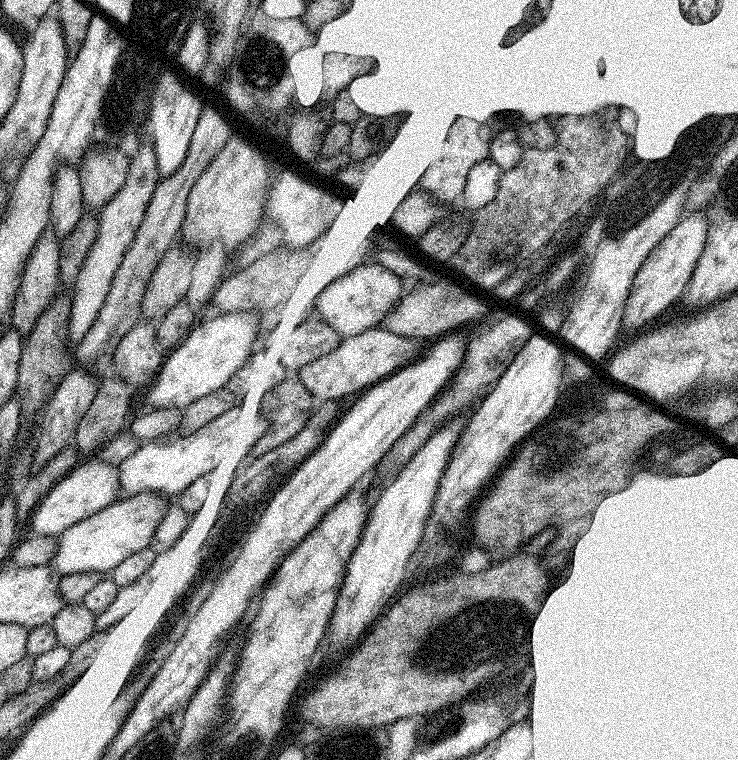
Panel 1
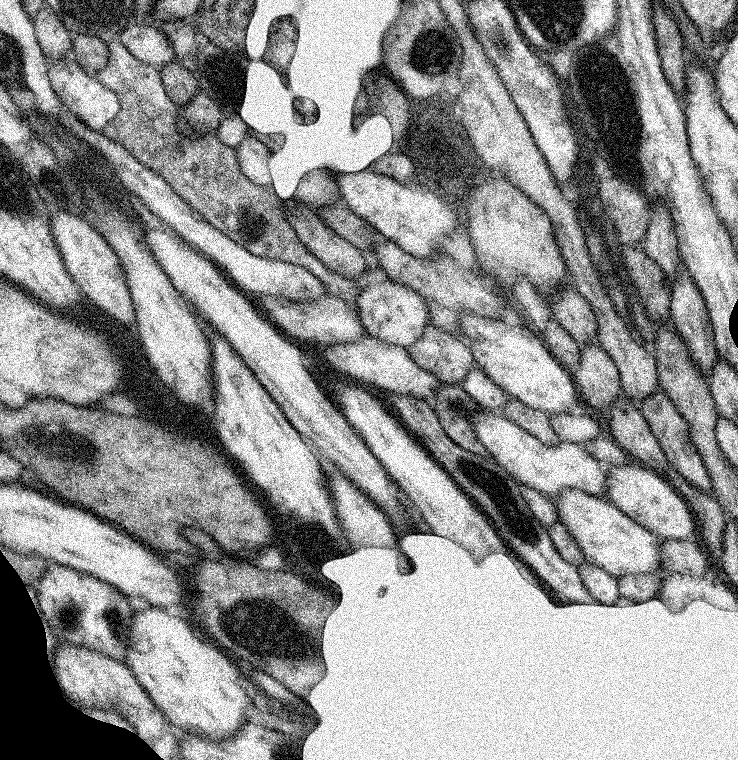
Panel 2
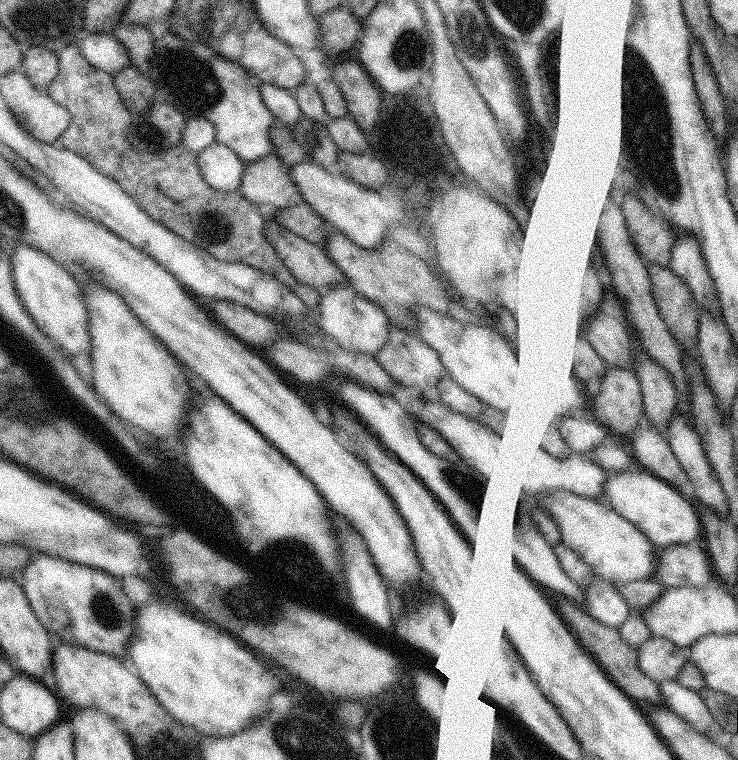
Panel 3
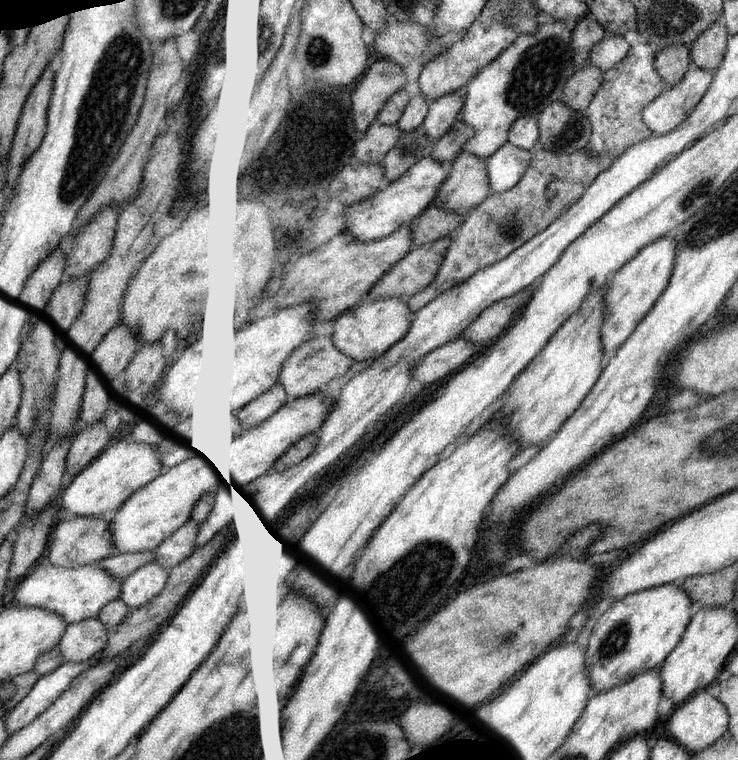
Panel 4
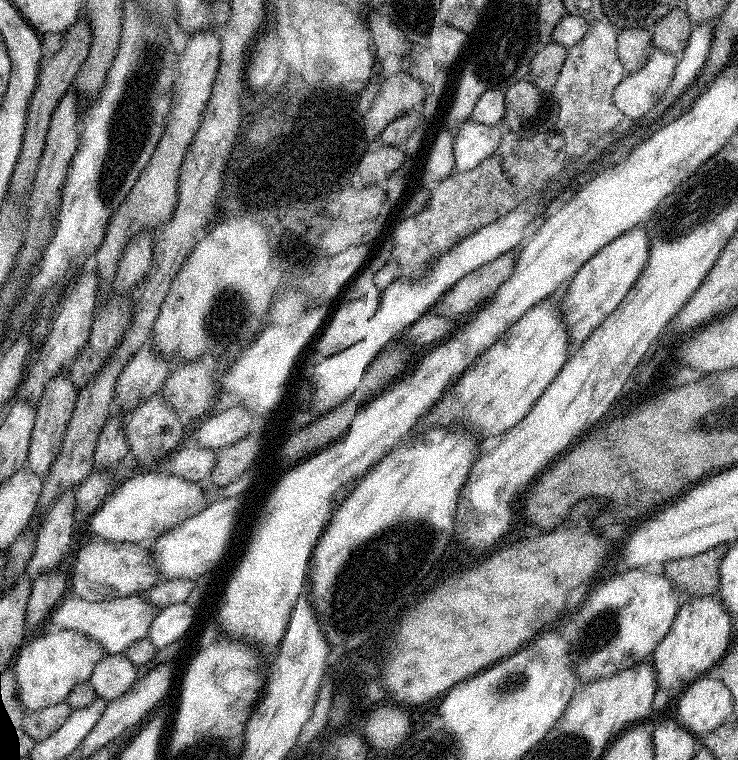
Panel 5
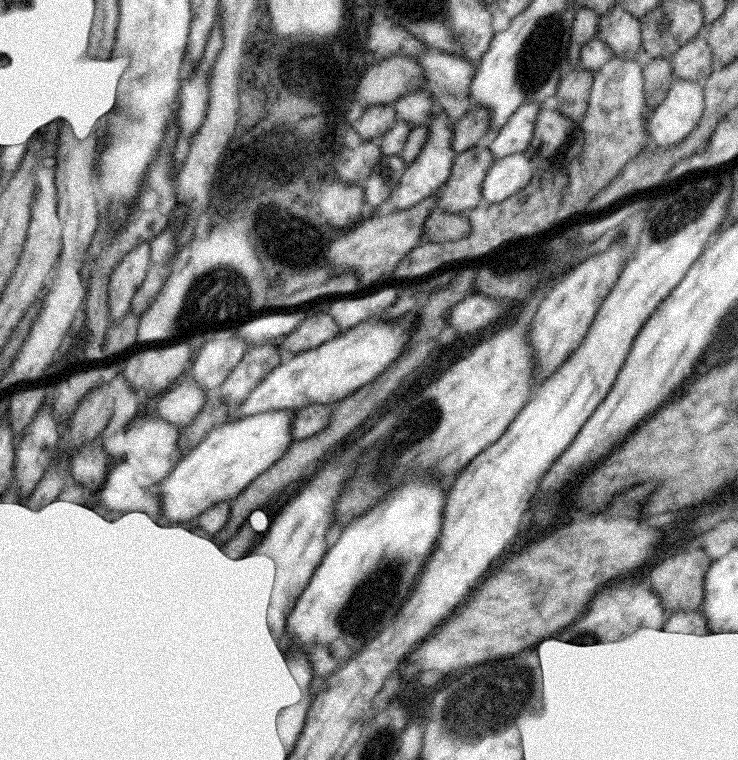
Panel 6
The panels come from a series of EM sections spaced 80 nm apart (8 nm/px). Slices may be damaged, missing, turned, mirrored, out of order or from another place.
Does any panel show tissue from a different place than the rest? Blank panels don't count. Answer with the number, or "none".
none

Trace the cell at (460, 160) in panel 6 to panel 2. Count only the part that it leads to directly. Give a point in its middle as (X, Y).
(306, 181)

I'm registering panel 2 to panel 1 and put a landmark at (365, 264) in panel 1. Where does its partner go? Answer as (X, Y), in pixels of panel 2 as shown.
(397, 274)

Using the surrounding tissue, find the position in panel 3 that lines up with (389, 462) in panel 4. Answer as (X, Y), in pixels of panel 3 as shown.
(340, 458)

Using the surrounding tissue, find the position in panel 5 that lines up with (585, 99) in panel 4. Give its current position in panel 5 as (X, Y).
(548, 77)

